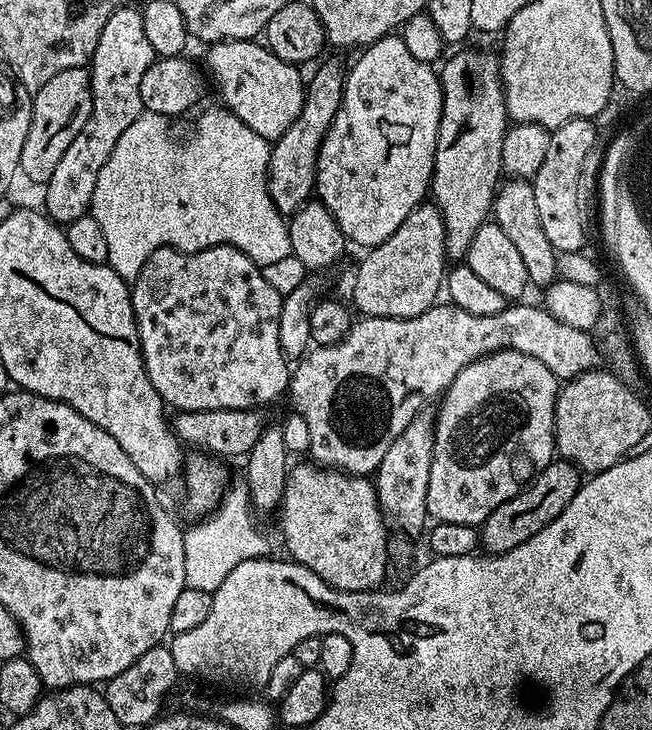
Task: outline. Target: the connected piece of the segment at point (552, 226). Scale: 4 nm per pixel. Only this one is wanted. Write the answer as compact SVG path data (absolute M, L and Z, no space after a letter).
M571 120L562 126L551 129L552 137L550 138L550 147L546 150L546 159L542 161L542 166L538 168L538 174L532 177L530 183L534 190L534 203L538 206L538 222L542 222L542 232L546 234L546 238L550 238L553 248L557 253L562 252L579 252L585 247L584 239L588 236L588 215L593 215L594 201L598 196L598 181L600 179L600 166L604 162L604 148L602 147L602 140L600 144L600 132L595 128L595 123L592 120Z

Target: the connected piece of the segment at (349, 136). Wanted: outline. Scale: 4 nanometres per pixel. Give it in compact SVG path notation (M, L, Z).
M389 34L375 40L357 56L360 57L353 62L352 69L346 72L342 106L334 114L334 122L320 147L315 195L334 214L334 222L338 222L345 241L353 240L367 250L394 235L398 226L406 222L406 214L425 203L429 195L444 95L437 69L418 62L410 54L403 35Z

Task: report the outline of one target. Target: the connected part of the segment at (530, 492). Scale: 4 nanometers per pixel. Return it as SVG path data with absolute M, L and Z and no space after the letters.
M553 459L531 484L527 484L514 498L502 502L502 506L498 506L498 510L494 510L494 514L490 514L490 518L479 525L483 551L488 554L509 552L514 550L514 546L526 542L526 538L534 538L538 530L550 526L550 522L554 522L554 518L558 518L558 514L562 514L562 510L570 506L581 483L582 473L579 468L575 468L569 460Z

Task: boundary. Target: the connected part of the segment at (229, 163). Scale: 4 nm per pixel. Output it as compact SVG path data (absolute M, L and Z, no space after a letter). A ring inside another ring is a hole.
M215 107L209 112L201 114L200 121L197 122L196 129L192 132L192 137L185 144L179 144L178 141L172 140L172 132L168 129L169 117L147 110L141 112L138 118L134 118L134 122L130 122L130 127L122 133L122 138L118 138L117 144L114 145L114 151L110 153L110 158L106 158L106 166L102 166L102 170L98 170L98 182L94 186L90 215L98 222L98 227L106 237L108 267L113 268L123 280L129 282L136 280L146 258L159 248L177 248L179 252L201 252L207 248L229 244L231 248L238 249L242 254L246 254L246 258L250 258L261 266L280 264L284 259L289 259L292 256L288 220L278 210L278 206L274 206L274 198L270 198L268 189L268 163L272 153L272 144L266 138L262 138L262 134L254 134L254 130L250 130L250 126L246 126L246 122L242 122L242 118L238 118L227 108Z

